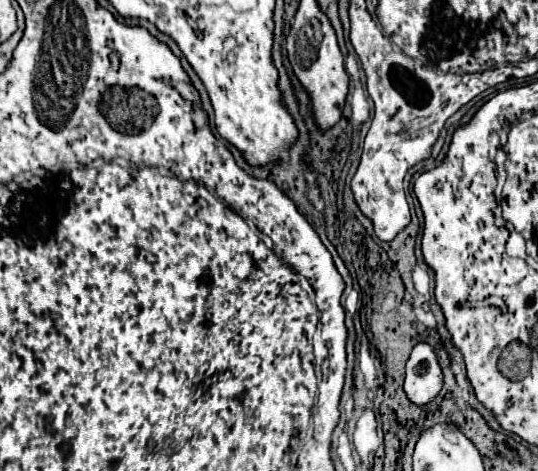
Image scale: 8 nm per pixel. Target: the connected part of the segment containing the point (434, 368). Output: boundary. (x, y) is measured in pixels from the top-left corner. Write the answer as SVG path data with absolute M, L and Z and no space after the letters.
M417 343L411 351L405 369L403 389L407 399L417 407L423 407L439 395L441 387L443 387L443 373L437 363L433 347L427 343Z

